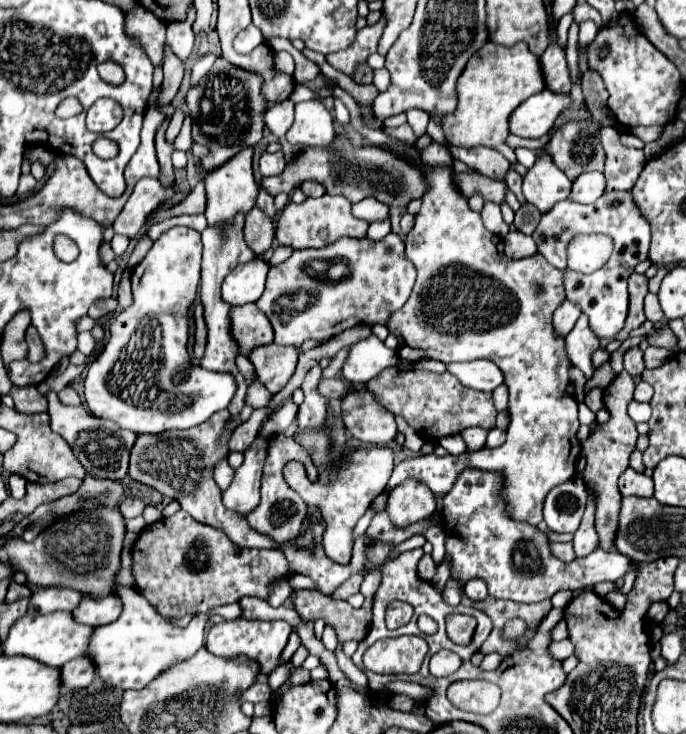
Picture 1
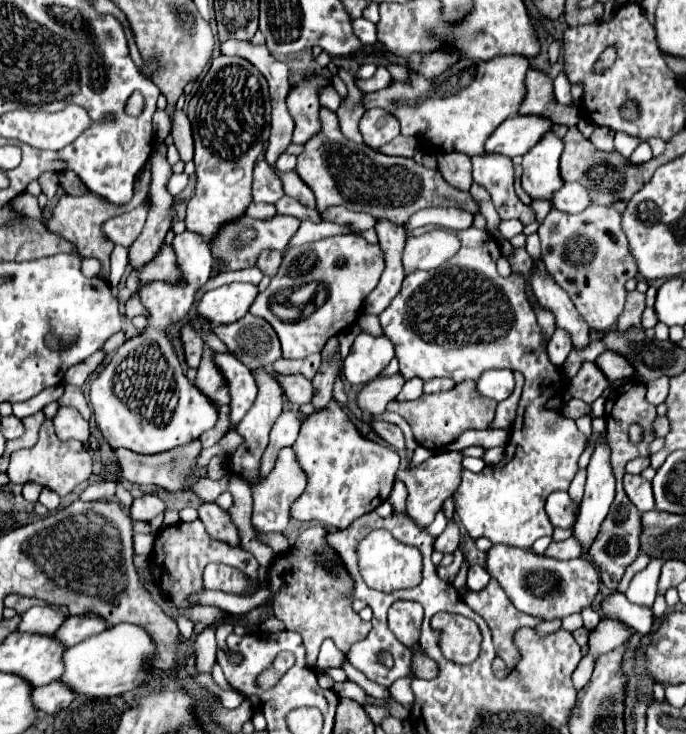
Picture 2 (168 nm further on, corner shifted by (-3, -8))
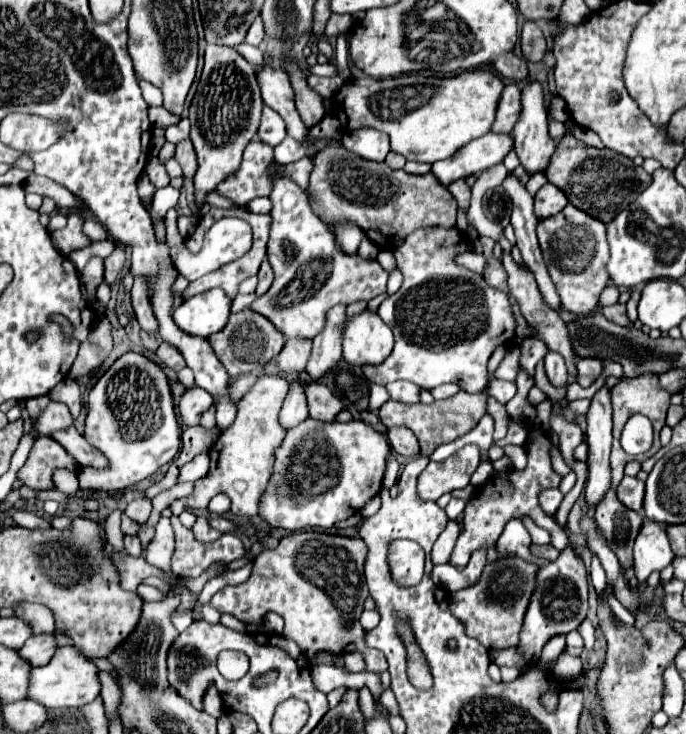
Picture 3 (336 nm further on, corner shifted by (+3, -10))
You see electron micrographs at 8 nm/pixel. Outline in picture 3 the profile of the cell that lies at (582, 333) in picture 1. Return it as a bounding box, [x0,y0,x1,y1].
[502,176,562,312]

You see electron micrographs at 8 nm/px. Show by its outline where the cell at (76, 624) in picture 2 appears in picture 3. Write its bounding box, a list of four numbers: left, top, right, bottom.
[18,634,58,666]

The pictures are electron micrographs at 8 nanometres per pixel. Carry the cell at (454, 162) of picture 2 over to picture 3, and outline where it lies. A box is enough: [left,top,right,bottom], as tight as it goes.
[448,178,470,208]

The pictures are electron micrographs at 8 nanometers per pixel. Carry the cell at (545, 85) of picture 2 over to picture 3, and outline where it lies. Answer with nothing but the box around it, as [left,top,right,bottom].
[492,82,522,132]

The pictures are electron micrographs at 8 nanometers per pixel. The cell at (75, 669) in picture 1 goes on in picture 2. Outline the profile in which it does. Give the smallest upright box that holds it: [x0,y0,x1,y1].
[30,682,74,714]

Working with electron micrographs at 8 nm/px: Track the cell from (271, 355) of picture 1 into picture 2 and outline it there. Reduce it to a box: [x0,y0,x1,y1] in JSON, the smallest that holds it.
[276,374,314,406]

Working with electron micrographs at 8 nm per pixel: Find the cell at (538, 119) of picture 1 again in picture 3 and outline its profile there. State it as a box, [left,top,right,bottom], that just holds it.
[432,132,514,186]

